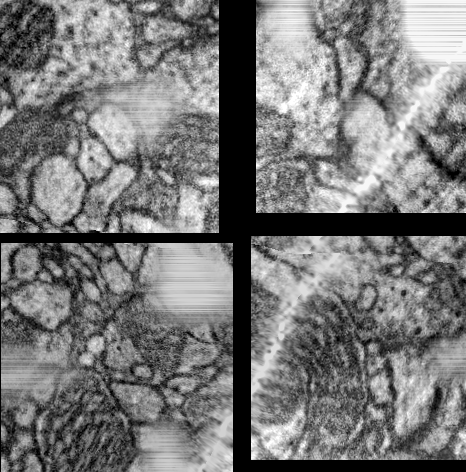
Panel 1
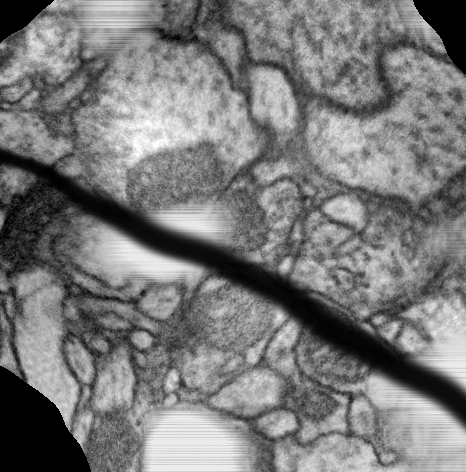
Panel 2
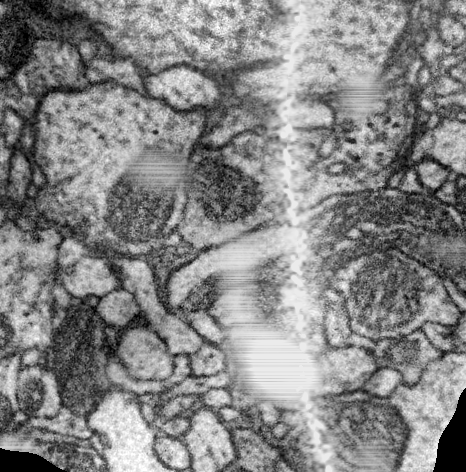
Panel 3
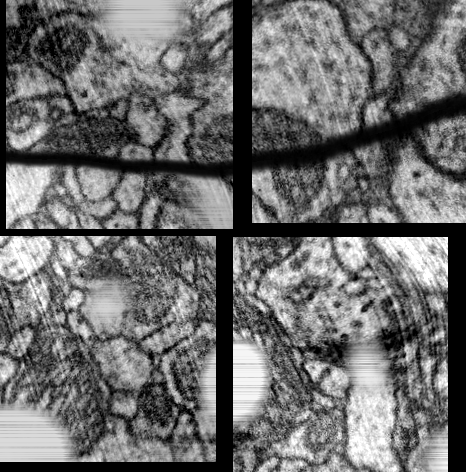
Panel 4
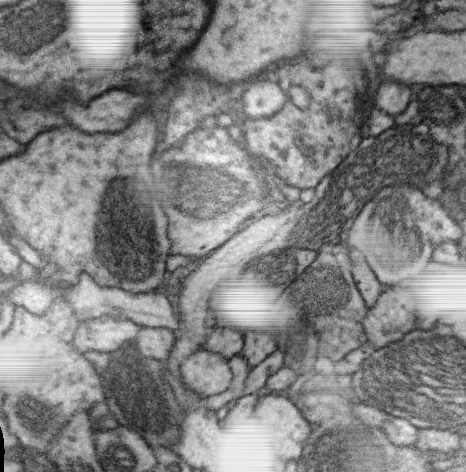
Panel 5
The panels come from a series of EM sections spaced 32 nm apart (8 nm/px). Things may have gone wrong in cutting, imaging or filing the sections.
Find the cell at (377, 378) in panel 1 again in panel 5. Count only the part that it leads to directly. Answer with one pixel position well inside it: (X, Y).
(393, 96)

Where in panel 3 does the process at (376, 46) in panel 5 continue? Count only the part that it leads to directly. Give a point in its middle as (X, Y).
(427, 104)

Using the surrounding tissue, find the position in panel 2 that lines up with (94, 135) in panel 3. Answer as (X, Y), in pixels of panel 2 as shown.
(166, 91)

